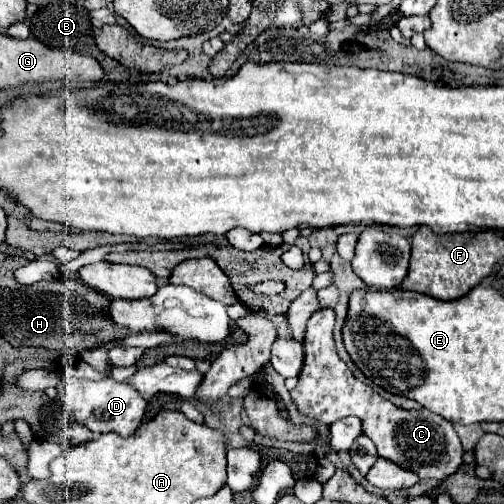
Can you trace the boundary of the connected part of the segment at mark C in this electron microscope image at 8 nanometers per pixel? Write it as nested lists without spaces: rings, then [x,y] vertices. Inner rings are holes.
[[[319,309],[307,323],[305,331],[305,361],[299,373],[299,383],[291,397],[299,411],[323,421],[335,423],[347,415],[363,419],[363,433],[375,443],[381,457],[399,463],[403,469],[415,471],[419,477],[433,477],[437,481],[453,475],[463,463],[463,447],[453,429],[453,423],[427,409],[399,409],[367,383],[355,379],[347,363],[337,355],[333,341],[335,311]]]

